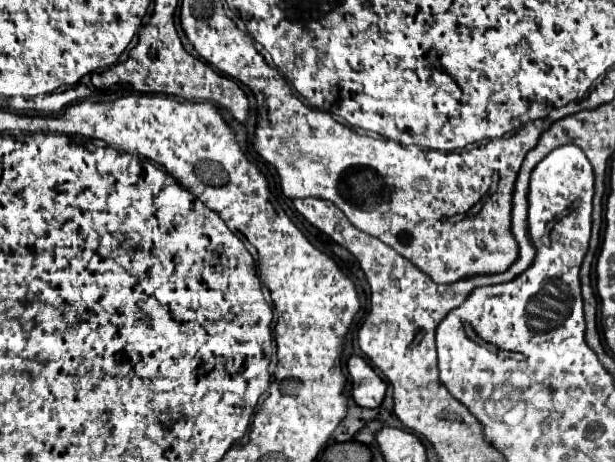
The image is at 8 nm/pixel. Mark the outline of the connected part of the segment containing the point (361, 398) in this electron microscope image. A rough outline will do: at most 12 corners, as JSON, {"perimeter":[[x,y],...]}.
{"perimeter":[[349,357],[355,403],[379,407],[387,383],[363,357]]}

